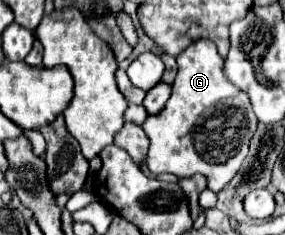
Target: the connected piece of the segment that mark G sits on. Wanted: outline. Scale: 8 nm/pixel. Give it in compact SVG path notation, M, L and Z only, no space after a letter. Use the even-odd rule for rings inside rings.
M194 41L186 51L182 51L176 57L176 61L178 73L166 107L158 115L150 115L142 125L146 135L150 137L148 169L154 175L172 173L176 177L192 177L200 173L208 179L208 188L218 193L238 173L242 161L246 159L248 145L256 131L258 119L252 111L248 95L240 91L236 85L232 85L228 77L222 75L224 63L212 41ZM228 113L232 113L234 119L228 119ZM208 115L210 133L190 133L196 125L204 129Z

